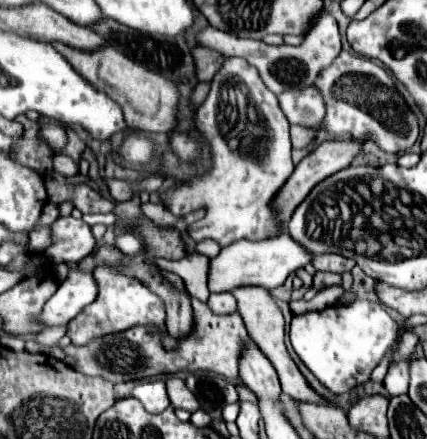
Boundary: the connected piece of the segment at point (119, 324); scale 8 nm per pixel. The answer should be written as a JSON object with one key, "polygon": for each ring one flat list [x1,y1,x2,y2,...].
{"polygon":[[98,264,94,274,96,274,96,282,100,284,100,294,98,294,96,302,92,302,92,306,86,306,68,324,68,336,74,346,86,346,92,340,104,338,108,334,118,334,118,332,130,330,134,326,156,326,160,332,166,332,162,346,166,350,176,348,178,342,166,330,166,306,158,294,154,294,138,278,124,274,118,264]]}

